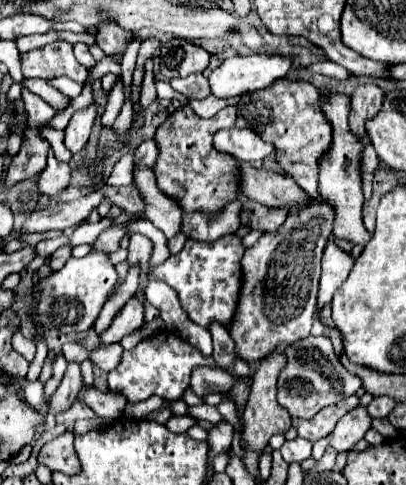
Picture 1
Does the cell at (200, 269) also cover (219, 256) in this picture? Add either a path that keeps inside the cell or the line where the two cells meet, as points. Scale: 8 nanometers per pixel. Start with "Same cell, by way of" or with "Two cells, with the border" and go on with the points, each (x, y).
Same cell, by way of (204, 273), (209, 265)

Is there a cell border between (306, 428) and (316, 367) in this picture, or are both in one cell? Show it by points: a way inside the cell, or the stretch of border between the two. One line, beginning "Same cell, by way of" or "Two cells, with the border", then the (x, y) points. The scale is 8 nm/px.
Two cells, with the border (291, 418), (312, 419), (324, 407), (335, 405), (342, 401), (342, 399), (356, 394)

